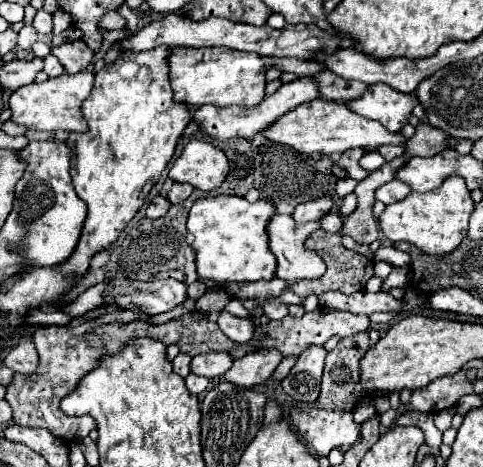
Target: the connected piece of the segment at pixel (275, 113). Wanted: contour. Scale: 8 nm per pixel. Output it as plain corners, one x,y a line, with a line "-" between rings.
298,77
296,81
282,85
274,95
264,97
264,101
258,103
256,107
250,107
250,109
244,109
244,107
224,107
222,109
222,107
214,107
214,105
200,105
192,119
198,123
200,131
204,135
208,135
210,139
218,139
218,141
236,139
236,137
248,139
248,137
254,137
256,133
264,131
266,127
270,127
274,121
278,121
282,115
286,115
294,107
298,107
302,103
308,103
308,101
312,101
316,97
318,97
316,83
310,77

